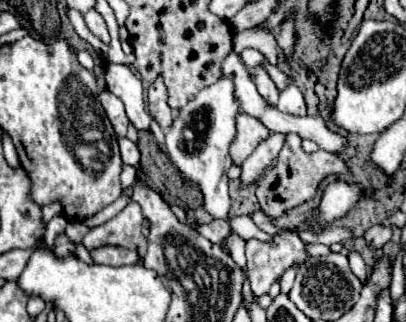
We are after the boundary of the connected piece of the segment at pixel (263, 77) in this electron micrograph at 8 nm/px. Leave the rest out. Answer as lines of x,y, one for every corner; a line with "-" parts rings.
257,65
253,71
253,81
255,81
255,85
257,85
257,91
269,101
269,103
277,103
277,97
279,97
279,89
277,89
277,85
273,83
273,79
269,77
269,73
267,73
267,69
263,67
263,65

